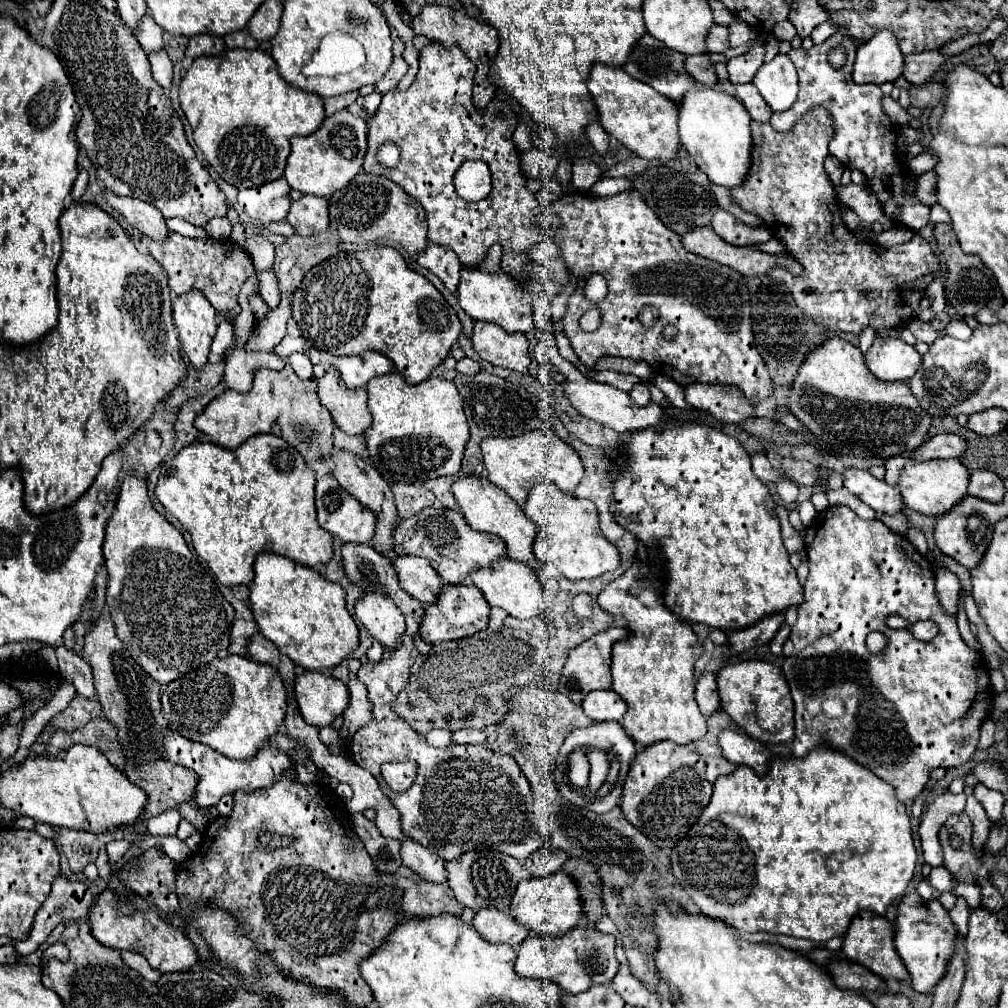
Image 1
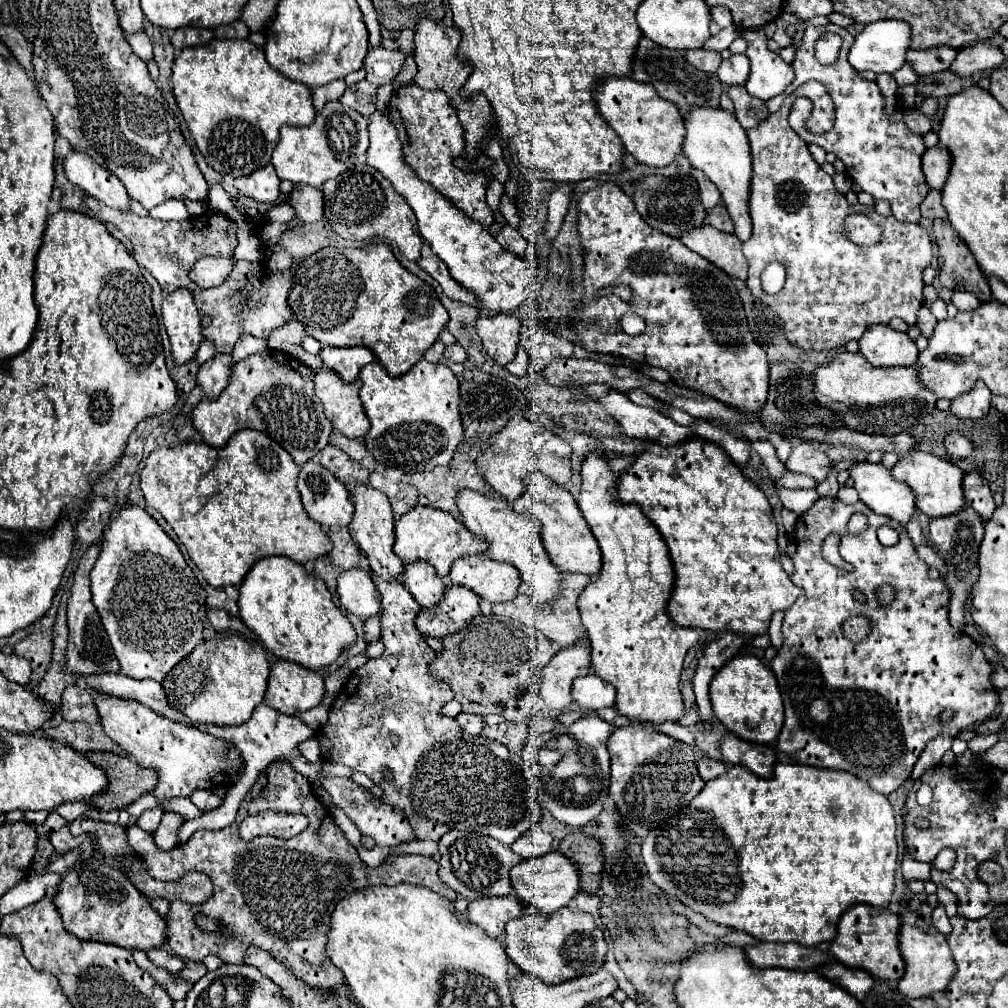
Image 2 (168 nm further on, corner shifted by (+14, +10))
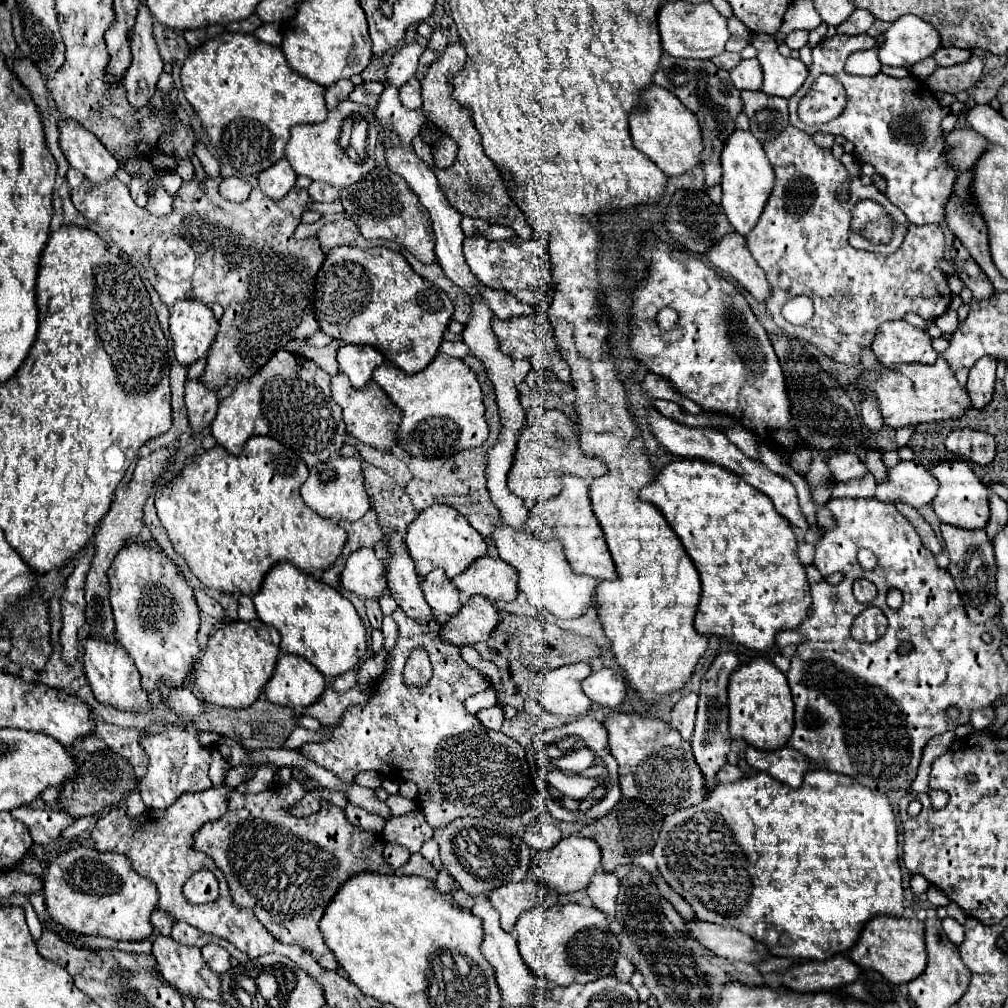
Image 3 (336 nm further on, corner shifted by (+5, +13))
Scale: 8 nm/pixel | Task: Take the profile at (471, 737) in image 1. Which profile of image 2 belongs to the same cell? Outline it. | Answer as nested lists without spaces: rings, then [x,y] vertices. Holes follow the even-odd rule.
[[[460,713],[460,715],[456,717],[456,721],[458,721],[458,725],[460,725],[464,731],[468,731],[468,733],[472,733],[472,735],[478,735],[478,733],[482,731],[482,717],[480,717],[480,715]]]

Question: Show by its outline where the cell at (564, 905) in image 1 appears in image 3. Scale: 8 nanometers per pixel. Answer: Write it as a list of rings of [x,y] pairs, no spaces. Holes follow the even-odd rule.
[[[567,836],[561,838],[557,846],[553,846],[547,852],[537,852],[537,856],[531,860],[529,870],[551,890],[565,894],[565,892],[577,892],[587,888],[591,876],[599,870],[601,866],[601,850],[597,842],[585,836]]]

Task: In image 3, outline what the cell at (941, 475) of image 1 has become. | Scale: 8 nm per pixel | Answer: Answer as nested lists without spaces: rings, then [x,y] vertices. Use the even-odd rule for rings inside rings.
[[[949,460],[931,466],[933,476],[939,480],[939,492],[933,500],[933,510],[943,524],[951,524],[965,530],[985,528],[989,520],[989,488],[973,474],[963,460]]]

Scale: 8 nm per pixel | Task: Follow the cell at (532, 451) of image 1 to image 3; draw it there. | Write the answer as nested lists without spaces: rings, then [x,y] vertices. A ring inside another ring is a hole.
[[[547,410],[543,416],[535,418],[527,430],[519,434],[519,444],[515,452],[515,462],[509,472],[509,490],[519,498],[533,498],[533,502],[549,500],[561,492],[561,476],[571,474],[579,478],[599,478],[607,474],[605,462],[601,458],[589,458],[581,450],[579,430],[571,418],[559,410]]]

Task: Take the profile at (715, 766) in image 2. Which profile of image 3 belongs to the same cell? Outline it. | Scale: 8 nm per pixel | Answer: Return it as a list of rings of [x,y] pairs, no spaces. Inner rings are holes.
[[[725,764],[725,768],[717,774],[717,784],[721,784],[721,782],[733,782],[733,780],[739,780],[739,778],[743,778],[741,768]]]

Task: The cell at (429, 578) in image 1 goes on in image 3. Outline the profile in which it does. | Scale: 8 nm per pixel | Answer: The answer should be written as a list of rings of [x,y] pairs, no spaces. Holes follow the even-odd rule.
[[[441,568],[429,572],[427,578],[421,582],[421,586],[427,604],[433,608],[437,616],[451,618],[461,610],[463,604],[459,598],[459,590],[453,586],[449,578],[445,578],[445,572],[441,572]]]

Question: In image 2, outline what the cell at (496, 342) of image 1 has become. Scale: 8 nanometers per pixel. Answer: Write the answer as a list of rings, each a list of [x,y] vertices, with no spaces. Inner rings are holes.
[[[480,315],[476,319],[476,333],[482,339],[482,347],[498,365],[508,365],[514,359],[518,329],[520,321],[514,315]]]

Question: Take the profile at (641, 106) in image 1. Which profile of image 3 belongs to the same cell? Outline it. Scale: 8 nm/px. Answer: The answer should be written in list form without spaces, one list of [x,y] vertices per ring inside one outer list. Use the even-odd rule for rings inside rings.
[[[659,86],[645,90],[645,94],[641,94],[641,100],[645,100],[643,104],[647,106],[647,110],[633,114],[629,120],[633,146],[647,154],[667,176],[679,176],[683,172],[689,172],[693,166],[699,166],[703,162],[703,138],[697,118],[681,104],[681,100]]]

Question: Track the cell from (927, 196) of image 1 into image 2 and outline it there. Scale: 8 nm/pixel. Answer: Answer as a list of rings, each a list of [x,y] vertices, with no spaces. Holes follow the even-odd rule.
[[[942,147],[926,149],[922,155],[922,173],[930,189],[942,189],[950,171],[950,155]]]

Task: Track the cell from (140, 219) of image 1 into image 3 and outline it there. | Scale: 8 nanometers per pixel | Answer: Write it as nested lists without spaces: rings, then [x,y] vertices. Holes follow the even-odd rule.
[[[77,120],[59,122],[59,146],[67,162],[77,168],[91,182],[105,182],[115,176],[119,162],[107,152],[107,148]]]

